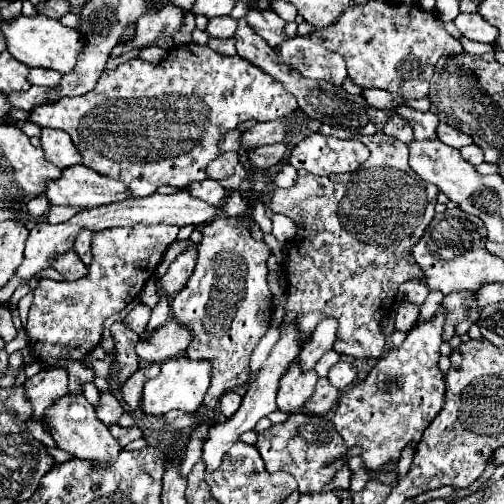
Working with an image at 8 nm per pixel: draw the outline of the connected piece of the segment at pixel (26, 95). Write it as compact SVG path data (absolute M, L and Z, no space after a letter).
M33 85L27 91L7 93L11 105L17 107L17 109L25 109L25 111L35 109L37 105L47 105L49 103L49 95L51 95L51 89L49 87L37 87L37 85Z

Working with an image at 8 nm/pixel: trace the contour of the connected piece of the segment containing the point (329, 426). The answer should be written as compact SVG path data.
M291 413L285 423L273 425L269 431L259 433L257 449L269 473L287 471L297 479L299 493L321 493L323 487L331 483L337 471L347 463L349 451L329 417L309 413Z

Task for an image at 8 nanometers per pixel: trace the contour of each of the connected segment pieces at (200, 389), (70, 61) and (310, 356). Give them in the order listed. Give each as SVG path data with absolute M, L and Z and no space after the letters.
M185 355L163 361L161 373L155 379L149 379L143 387L143 411L147 415L165 415L175 409L183 413L195 413L201 407L203 397L211 385L211 373L213 373L211 361L203 361L203 359L193 361Z
M19 15L13 21L1 21L1 31L7 41L7 51L17 57L17 61L29 65L29 67L45 67L55 69L59 73L71 73L79 53L85 49L85 35L79 29L65 27L57 19L49 19L43 15L37 17L25 17Z
M325 319L317 325L317 329L313 331L313 337L301 349L301 361L299 361L301 371L311 371L315 367L315 363L327 351L333 349L335 333L337 333L337 321L333 321L333 319Z

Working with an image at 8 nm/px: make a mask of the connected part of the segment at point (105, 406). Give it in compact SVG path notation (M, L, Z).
M101 393L97 415L105 425L115 425L123 413L125 409L121 407L121 403L115 399L113 393Z

